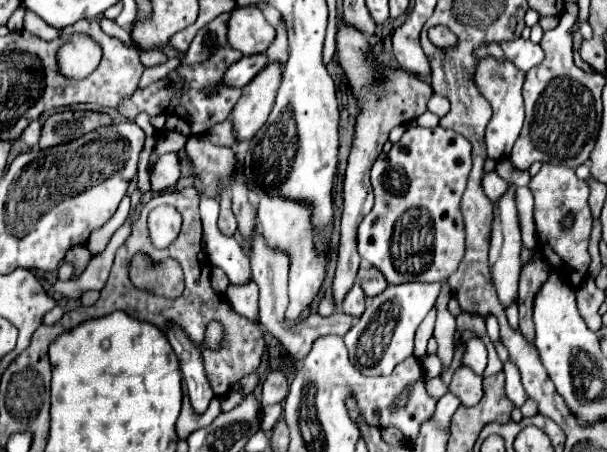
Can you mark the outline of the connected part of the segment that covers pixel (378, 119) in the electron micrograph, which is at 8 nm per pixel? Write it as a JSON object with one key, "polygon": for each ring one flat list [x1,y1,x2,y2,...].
{"polygon":[[340,21,336,31,336,55,346,69,348,83,354,89,354,95,362,107,356,123,356,135,352,141,352,153,348,159,348,169,344,177,344,211,342,211,342,225,340,225,340,249,338,249,338,267,332,283,332,295,336,297,336,305,340,307,342,297,348,293,348,289,356,281,358,265,360,265,360,253,358,253,358,225,366,217,366,213,374,205,372,185,370,185,370,169,378,155,382,153,384,143,388,141,388,133,404,123,410,123,418,119,426,111,426,103,432,97,432,87,422,81,420,77,402,71,402,69,382,69,376,71,372,61,366,59,368,39,354,29,352,25,346,25]]}

